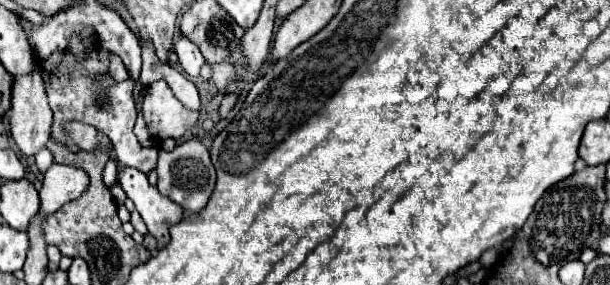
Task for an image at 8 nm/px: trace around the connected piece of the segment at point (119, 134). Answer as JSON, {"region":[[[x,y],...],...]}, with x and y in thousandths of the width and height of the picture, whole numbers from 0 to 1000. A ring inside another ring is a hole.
{"region":[[[162,168],[162,182],[156,175],[136,218],[123,218],[123,204],[110,182],[90,182],[90,189],[84,189],[84,204],[77,218],[61,211],[57,246],[67,260],[70,253],[84,260],[84,302],[77,302],[80,372],[90,400],[90,428],[84,449],[84,491],[110,512],[110,470],[103,470],[103,428],[136,428],[136,435],[156,442],[159,456],[175,470],[179,491],[185,498],[185,533],[198,582],[208,582],[208,589],[218,582],[218,589],[244,611],[248,596],[254,596],[261,526],[254,512],[234,519],[218,470],[218,435],[225,421],[225,379],[221,379],[221,351],[218,351],[218,288],[215,295],[189,295],[179,323],[169,323],[152,288],[152,267],[175,260],[175,239],[179,239],[175,196],[179,196],[179,182]]]}

